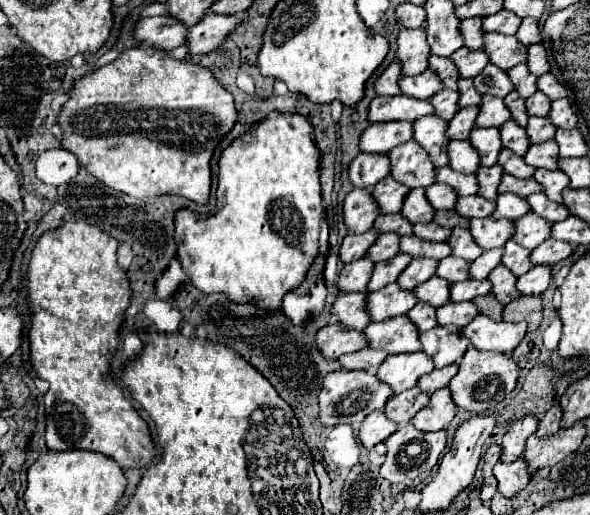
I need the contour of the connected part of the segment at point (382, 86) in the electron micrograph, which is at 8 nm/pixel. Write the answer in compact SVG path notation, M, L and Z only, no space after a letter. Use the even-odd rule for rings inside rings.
M394 60L384 72L382 76L378 78L378 82L374 84L376 92L378 94L386 94L386 96L394 96L394 94L400 94L400 86L398 86L398 80L402 78L400 74L400 60Z

